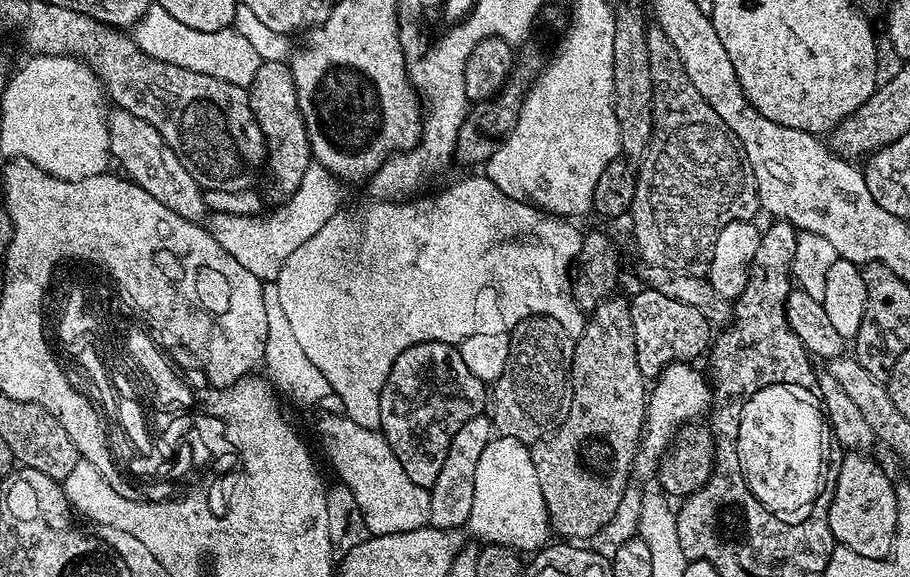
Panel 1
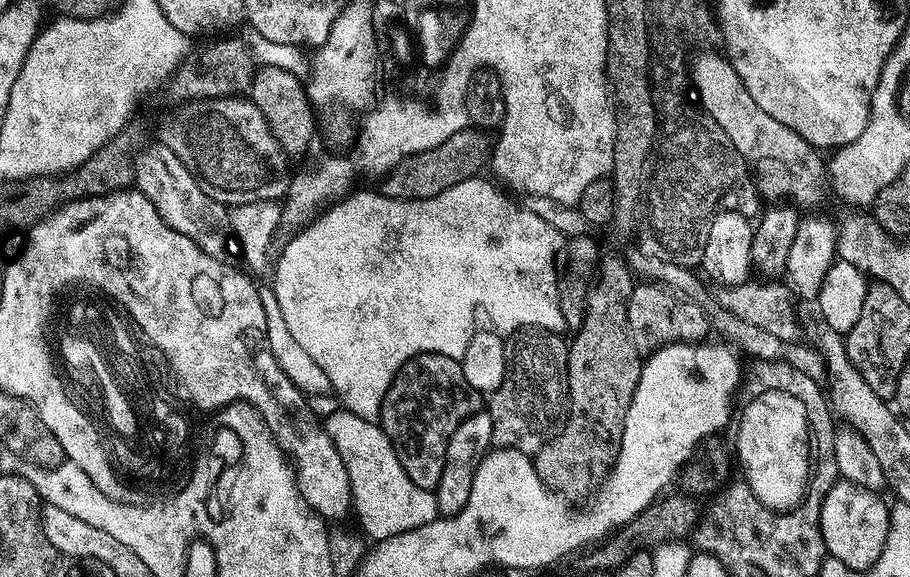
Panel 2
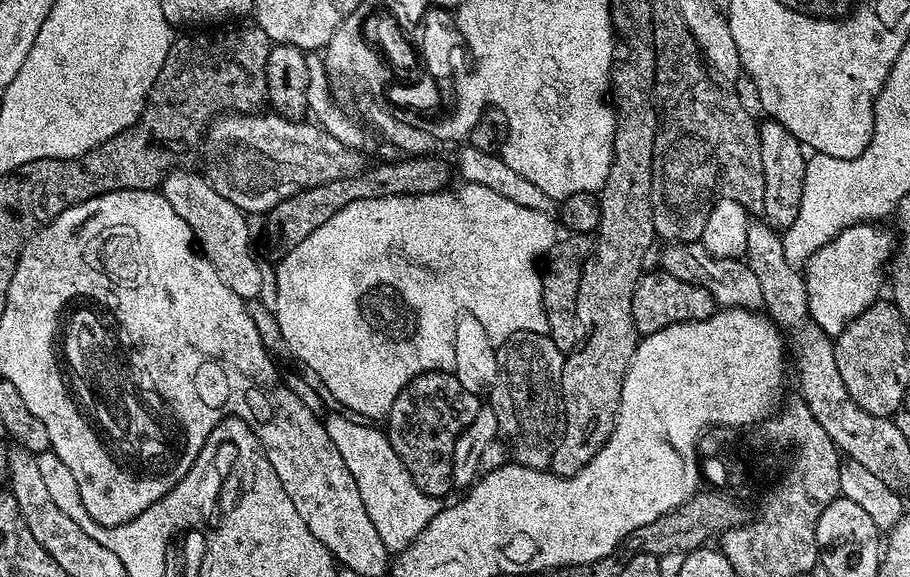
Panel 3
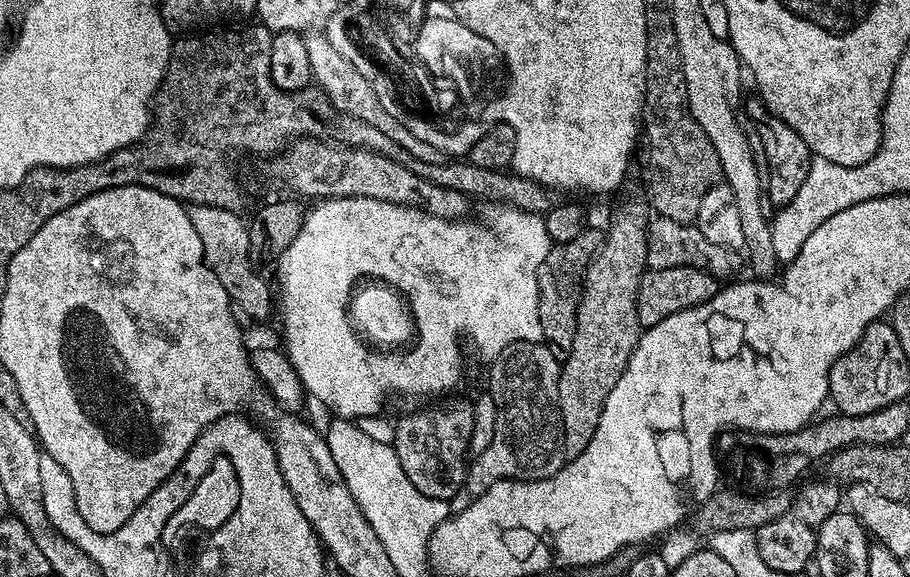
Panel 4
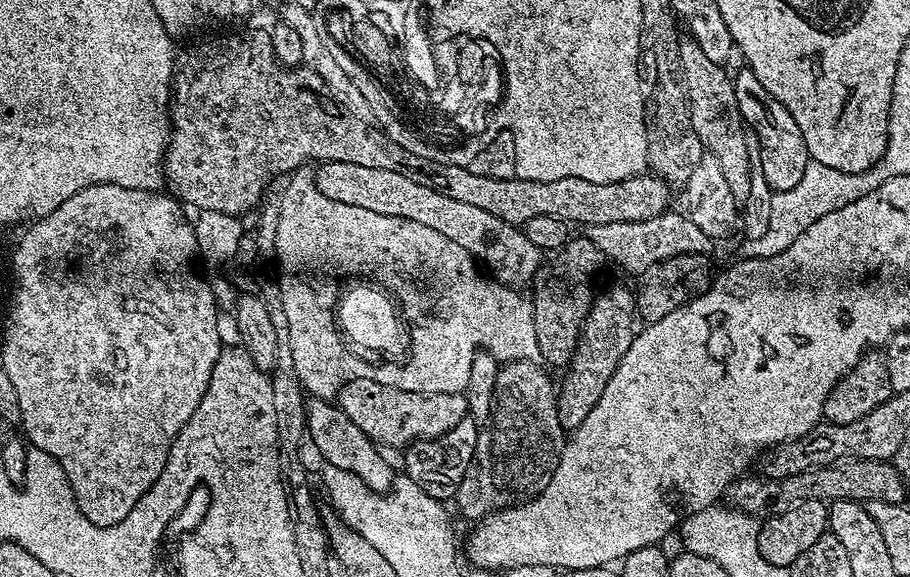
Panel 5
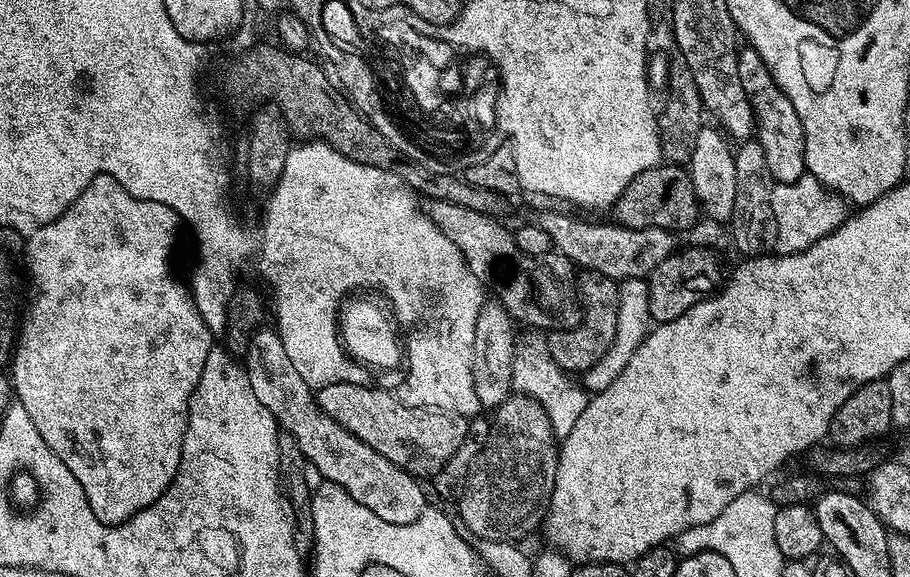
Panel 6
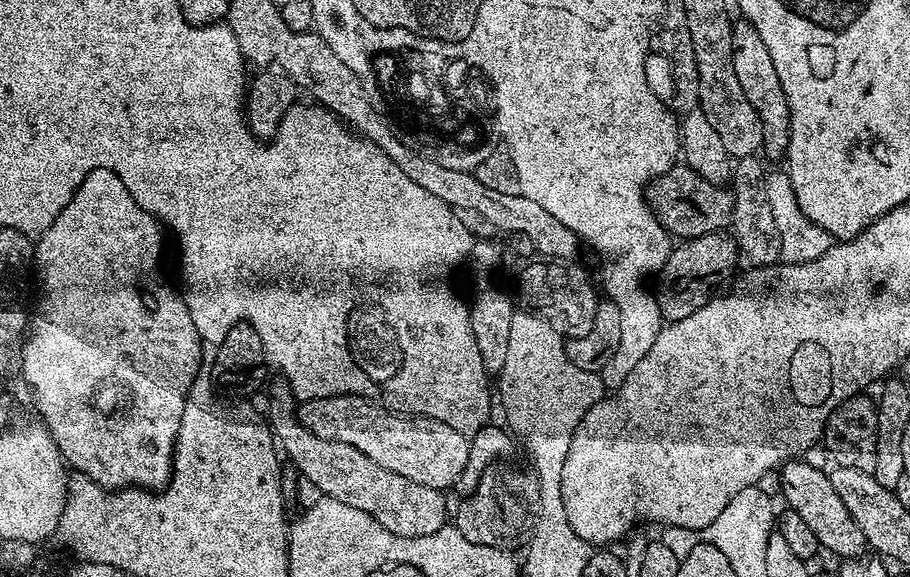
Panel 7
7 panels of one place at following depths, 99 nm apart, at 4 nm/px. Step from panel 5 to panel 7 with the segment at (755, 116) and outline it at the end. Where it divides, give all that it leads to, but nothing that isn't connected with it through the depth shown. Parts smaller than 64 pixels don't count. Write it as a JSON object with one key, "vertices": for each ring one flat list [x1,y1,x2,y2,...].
{"vertices":[[743,18,737,19,732,26,732,57,734,58,734,74,738,74,742,94,746,94,746,102,754,106,762,122,763,155,768,155,772,160,783,161,788,155,788,143,792,137,790,106,782,90,778,70,774,67,772,52,766,50,766,42,762,42,762,34,758,34,756,27]]}

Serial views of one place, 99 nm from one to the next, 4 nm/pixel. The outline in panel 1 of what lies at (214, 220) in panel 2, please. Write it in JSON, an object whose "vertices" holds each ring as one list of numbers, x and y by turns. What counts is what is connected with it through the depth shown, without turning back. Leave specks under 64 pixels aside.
{"vertices":[[112,110,108,114,108,150,113,161,121,164,123,175,132,183,142,186,146,194,158,198,162,206,174,210,187,220,203,221,206,216,204,192,195,178,182,166,176,152,163,140,158,130,134,114]]}

